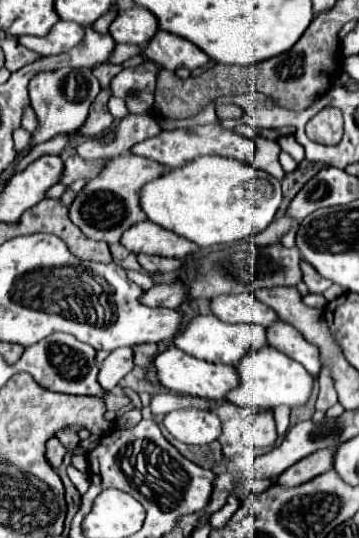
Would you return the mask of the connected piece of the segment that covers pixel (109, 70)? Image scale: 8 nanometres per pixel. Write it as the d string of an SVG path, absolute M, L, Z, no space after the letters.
M104 64L104 66L96 66L92 72L96 74L98 82L102 88L108 88L110 86L110 80L122 70L122 66L116 66L116 64Z

